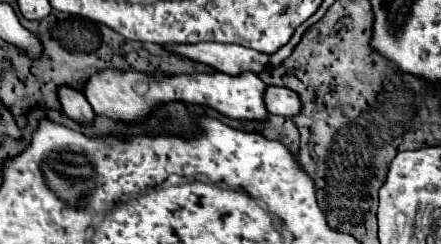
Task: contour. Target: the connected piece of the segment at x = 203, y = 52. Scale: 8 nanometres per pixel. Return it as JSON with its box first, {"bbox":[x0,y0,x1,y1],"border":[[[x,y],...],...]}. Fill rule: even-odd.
{"bbox":[163,35,299,75],"border":[[[295,35],[287,45],[283,45],[283,49],[279,49],[273,55],[265,55],[265,53],[259,53],[255,49],[247,49],[241,45],[223,45],[223,43],[195,43],[195,45],[171,43],[171,45],[163,45],[163,49],[169,53],[187,57],[191,61],[209,65],[227,75],[237,75],[243,71],[261,73],[265,69],[281,65],[283,59],[291,55],[297,43],[299,43],[299,37]]]}

